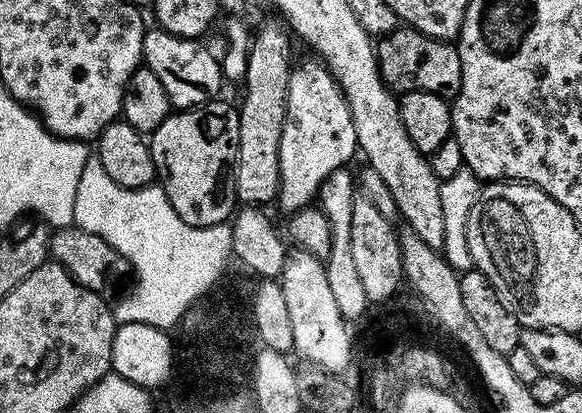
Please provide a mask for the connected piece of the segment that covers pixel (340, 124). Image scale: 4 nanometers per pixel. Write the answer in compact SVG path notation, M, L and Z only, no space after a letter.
M311 60L305 65L297 64L288 80L286 115L278 145L278 205L288 215L297 209L309 208L317 200L324 180L336 169L345 168L347 161L358 153L348 100L327 66L319 60Z

